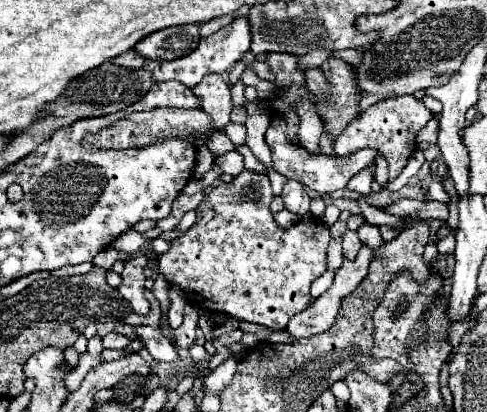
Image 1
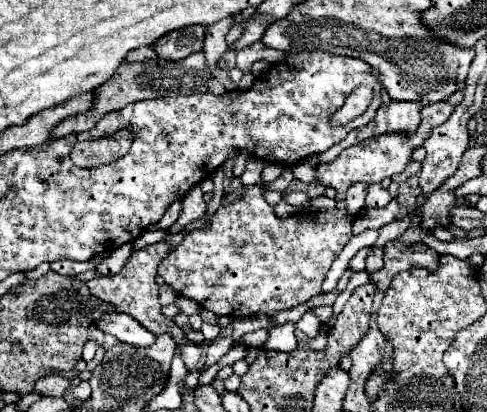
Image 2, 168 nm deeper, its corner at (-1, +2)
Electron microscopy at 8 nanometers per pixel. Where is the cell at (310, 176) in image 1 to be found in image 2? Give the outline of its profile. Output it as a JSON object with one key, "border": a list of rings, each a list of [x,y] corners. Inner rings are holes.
{"border":[[[436,102],[436,104],[428,104],[422,108],[422,122],[418,126],[418,130],[412,136],[402,136],[402,134],[392,134],[392,136],[378,136],[372,140],[364,140],[358,146],[346,148],[336,160],[328,162],[328,164],[318,164],[316,166],[316,174],[318,174],[318,182],[324,186],[332,186],[338,190],[340,200],[344,198],[346,190],[354,184],[354,182],[366,182],[366,184],[378,184],[384,178],[398,174],[406,168],[406,164],[412,160],[412,150],[422,146],[424,140],[428,138],[430,130],[434,126],[440,126],[448,120],[448,116],[452,114],[454,106],[446,104],[446,102]]]}

